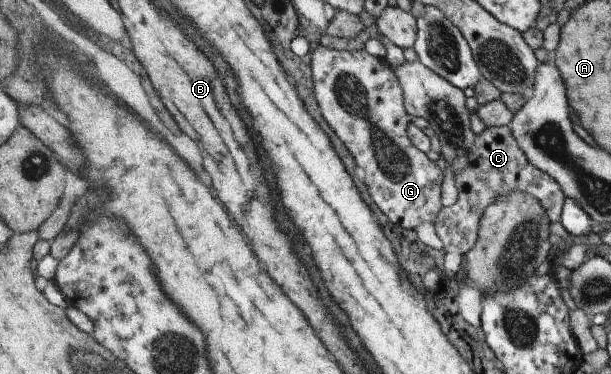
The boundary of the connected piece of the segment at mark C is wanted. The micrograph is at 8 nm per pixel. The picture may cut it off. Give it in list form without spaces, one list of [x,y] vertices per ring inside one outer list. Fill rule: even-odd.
[[[509,126],[485,128],[481,135],[476,136],[470,160],[472,161],[470,167],[455,177],[457,202],[444,207],[435,223],[447,253],[455,252],[464,256],[468,254],[478,240],[478,229],[486,209],[502,196],[512,192],[536,197],[553,223],[562,218],[567,198],[562,185],[551,174],[535,167],[527,159],[526,153],[514,138]]]

